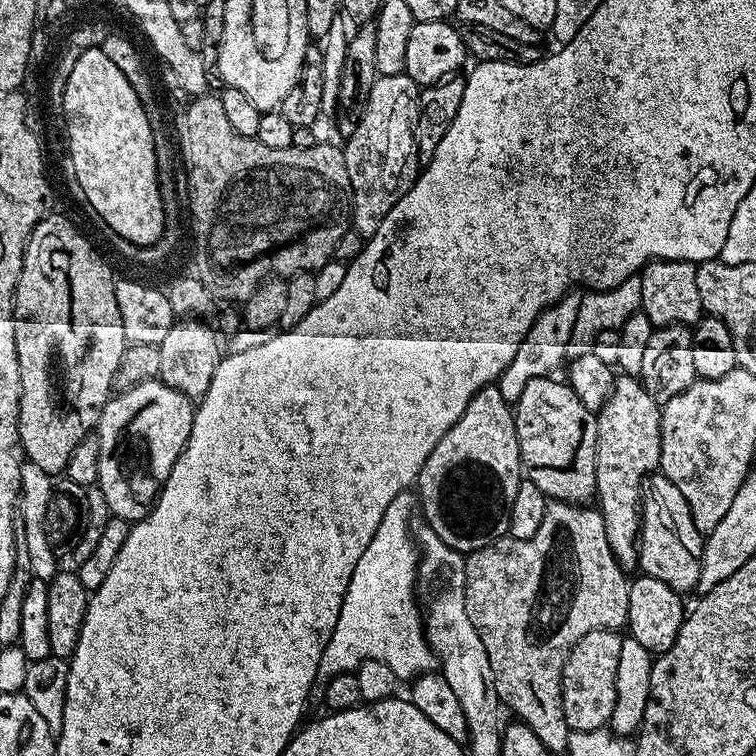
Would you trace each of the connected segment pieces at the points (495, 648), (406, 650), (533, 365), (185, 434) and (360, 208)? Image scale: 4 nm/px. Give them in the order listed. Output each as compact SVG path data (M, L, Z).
M565 500L549 503L545 510L545 517L542 518L542 524L532 538L521 540L510 535L503 536L500 540L490 542L490 546L482 550L467 553L464 565L466 566L466 614L470 617L474 630L478 630L478 638L482 638L482 646L486 646L486 658L490 658L490 670L494 670L494 690L498 690L501 704L511 715L512 712L516 715L513 717L519 723L530 726L530 730L538 734L538 742L542 742L542 746L549 748L553 754L563 753L568 746L570 731L566 714L562 710L562 670L566 666L566 658L570 658L570 650L574 650L574 646L578 646L578 642L582 642L582 638L586 638L590 630L623 629L627 625L630 610L630 594L628 593L630 580L616 560L610 543L607 542L606 526L603 524L603 516L599 508L584 504L568 504Z
M411 491L398 494L386 514L382 514L374 539L360 552L358 566L354 566L348 593L342 602L342 614L338 614L334 634L330 634L330 642L326 642L326 650L320 655L318 677L321 681L327 682L343 672L355 672L356 667L367 660L386 662L400 682L411 682L423 672L433 671L432 647L424 637L422 608L416 595L418 549L413 525L408 525L412 504L414 508Z
M570 290L556 304L552 304L532 323L526 338L519 344L518 352L514 356L510 366L506 368L497 381L496 387L502 394L502 398L508 403L514 404L521 396L526 384L534 378L549 376L555 373L555 369L563 362L565 354L568 354L574 322L578 318L578 306L581 305L583 293L578 290Z
M159 378L116 392L108 399L98 425L98 487L106 494L111 515L129 522L148 515L166 478L170 478L174 462L188 445L193 411L192 400Z
M403 72L393 76L377 75L374 86L370 90L370 98L366 102L366 110L362 110L362 118L358 122L358 130L343 141L346 158L346 174L350 174L352 187L352 223L351 227L365 238L373 236L386 214L410 190L418 175L418 157L416 154L416 119L420 105L421 85L416 84Z

